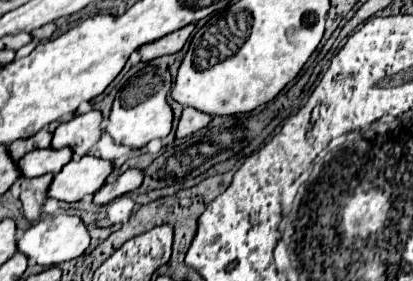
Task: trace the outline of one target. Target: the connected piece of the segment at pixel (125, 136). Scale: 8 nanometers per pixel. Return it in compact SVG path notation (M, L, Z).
M144 64L142 70L138 70L124 88L116 94L112 112L110 112L110 124L108 134L114 138L116 144L126 144L132 148L142 148L154 138L164 138L172 132L174 112L168 104L168 94L174 84L174 78L170 74L170 68L158 68L154 64Z

